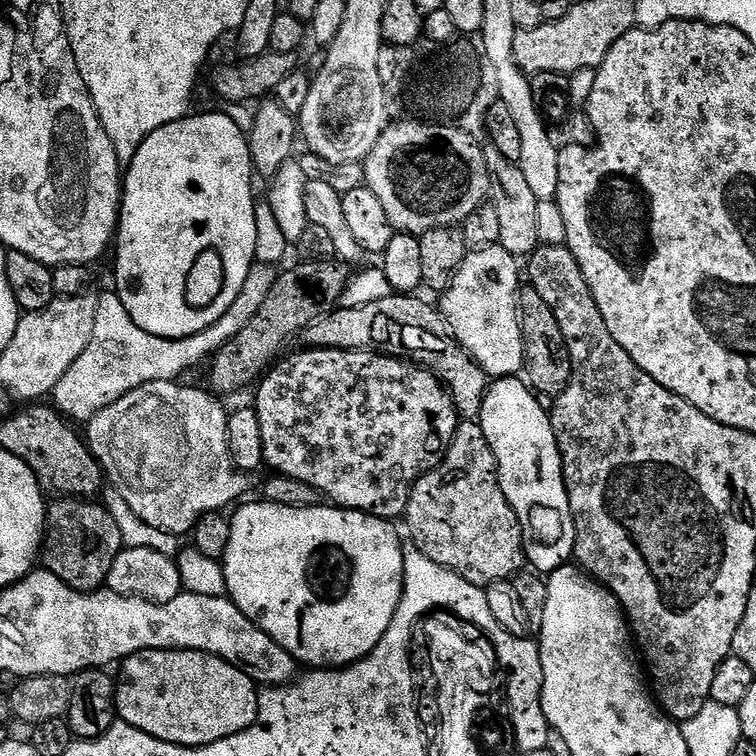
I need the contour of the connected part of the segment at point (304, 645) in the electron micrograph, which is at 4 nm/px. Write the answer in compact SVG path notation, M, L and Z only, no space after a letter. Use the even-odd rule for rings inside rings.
M267 502L259 503L241 503L235 509L237 512L231 513L230 546L226 546L226 554L222 561L228 587L227 599L236 604L238 610L242 610L242 614L246 618L250 618L250 622L254 622L262 631L270 634L270 638L274 638L274 642L278 642L278 646L282 646L282 650L286 650L296 659L297 665L309 664L307 667L312 670L331 670L354 664L357 660L369 656L374 650L374 646L378 646L378 642L382 642L382 634L386 634L390 622L394 622L394 614L398 610L398 602L402 598L404 589L404 544L402 539L400 540L399 534L392 529L395 527L389 521L379 520L378 517L370 516L366 512L339 506L291 508Z

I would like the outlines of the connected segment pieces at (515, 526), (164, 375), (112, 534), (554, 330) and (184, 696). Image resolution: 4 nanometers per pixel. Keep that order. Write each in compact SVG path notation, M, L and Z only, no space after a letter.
M461 419L459 423L457 423L452 445L448 448L448 453L444 456L442 463L416 481L416 484L412 488L410 498L408 499L406 521L407 520L408 528L412 531L411 539L418 546L418 550L422 550L422 554L426 554L426 558L438 562L438 566L446 566L454 574L466 578L466 582L470 582L474 586L487 589L489 584L497 584L503 580L512 580L517 574L525 571L526 557L524 555L524 531L518 522L518 514L514 514L510 502L506 502L506 494L502 494L502 486L500 485L498 474L496 473L494 450L490 450L490 442L486 442L486 434L482 434L482 426L476 420Z
M255 265L246 278L246 286L242 286L242 294L234 301L234 306L222 314L222 318L213 328L202 330L193 336L181 340L158 338L154 334L146 334L130 314L126 314L126 306L122 306L120 297L115 291L100 292L98 296L98 318L94 318L94 334L90 338L90 346L82 350L78 362L62 374L62 382L52 391L51 399L61 416L69 421L87 422L93 420L103 408L118 402L126 394L138 390L155 380L181 379L187 368L209 359L222 345L230 342L258 314L259 307L266 302L266 297L273 289L278 272L273 265Z
M56 498L46 508L46 547L42 564L62 582L79 592L95 592L105 587L114 558L123 552L122 530L103 503L88 498Z
M531 286L521 287L520 290L520 329L524 335L523 375L528 387L544 398L561 396L572 377L570 354L562 338L562 330L558 330L558 318L554 318L554 310L542 302L538 290Z
M159 648L129 656L122 668L124 681L116 689L119 719L162 742L203 748L256 723L260 701L256 681L220 656L189 648Z

